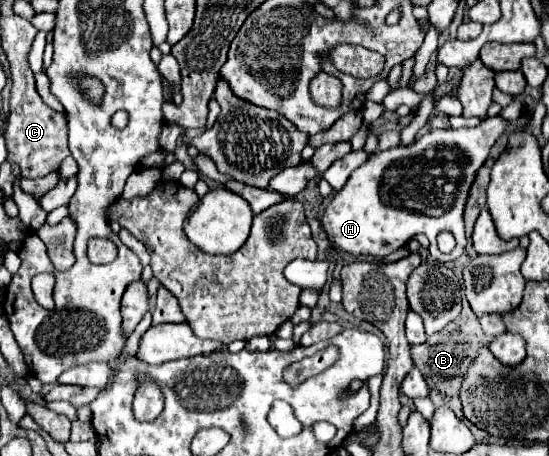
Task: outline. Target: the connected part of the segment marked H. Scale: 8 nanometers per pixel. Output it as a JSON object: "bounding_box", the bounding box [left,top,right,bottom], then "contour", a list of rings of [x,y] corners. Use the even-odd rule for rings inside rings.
{"bounding_box":[319,116,507,264],"contour":[[[495,116],[495,118],[483,120],[475,128],[457,128],[457,130],[455,128],[447,128],[447,130],[431,128],[427,134],[423,134],[409,146],[399,144],[395,148],[371,154],[369,162],[365,162],[357,170],[353,170],[347,184],[339,192],[333,194],[323,216],[319,218],[323,230],[327,232],[327,240],[329,240],[327,252],[351,252],[351,256],[355,256],[355,258],[373,256],[373,258],[381,260],[381,258],[389,256],[391,252],[395,252],[397,248],[403,248],[417,234],[425,234],[431,242],[431,246],[429,246],[431,256],[437,262],[445,264],[445,262],[457,260],[465,252],[465,246],[467,246],[463,212],[465,212],[465,204],[469,198],[469,190],[475,182],[479,168],[489,158],[491,146],[501,136],[505,126],[507,126],[507,122],[499,116]],[[441,230],[453,232],[453,236],[457,240],[457,246],[449,254],[439,252],[439,248],[437,248],[435,238]]]}

